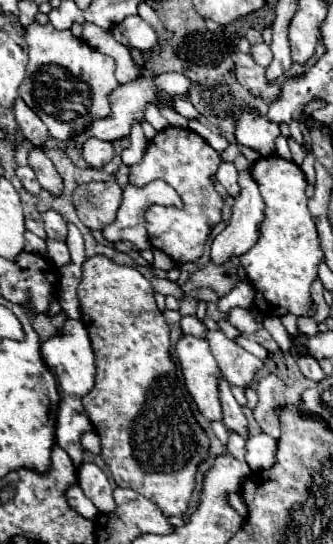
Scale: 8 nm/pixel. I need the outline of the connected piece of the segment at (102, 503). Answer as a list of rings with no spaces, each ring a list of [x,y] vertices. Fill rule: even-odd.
[[[91,462],[83,464],[77,472],[77,482],[83,488],[85,496],[97,506],[99,512],[109,514],[117,508],[113,500],[113,486],[97,464],[91,464]]]

